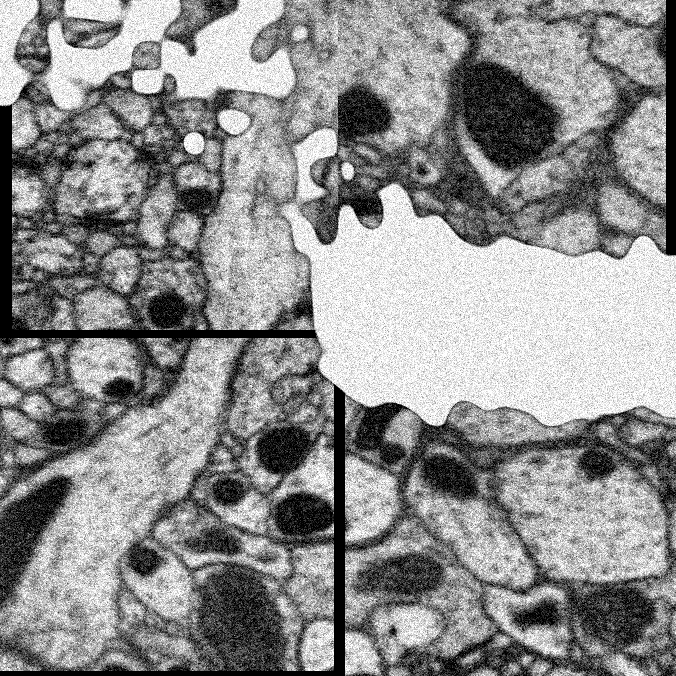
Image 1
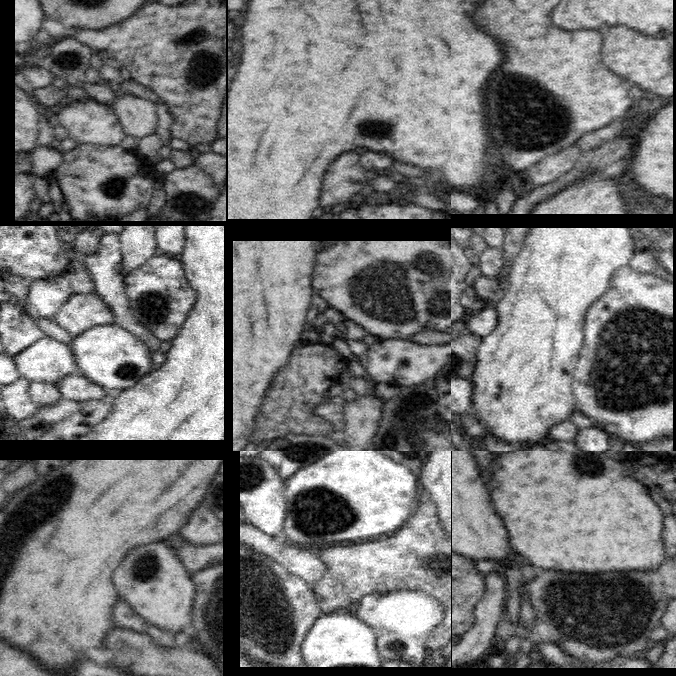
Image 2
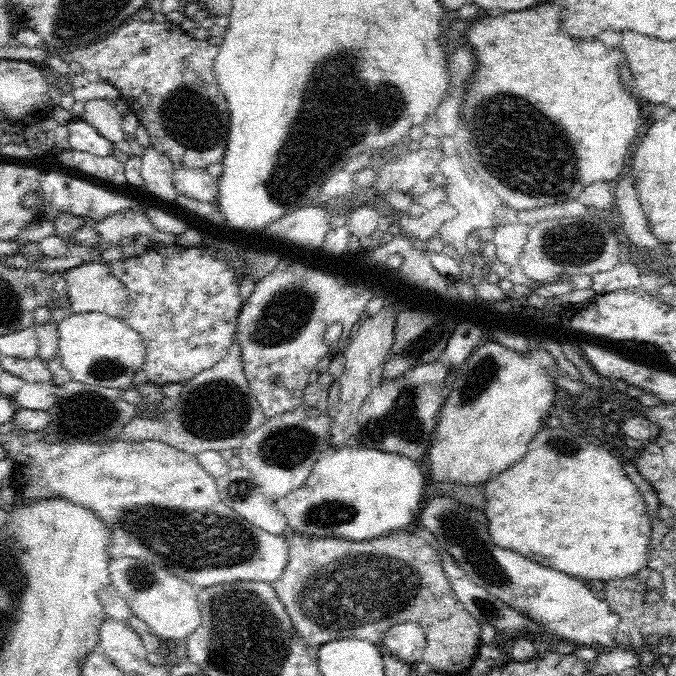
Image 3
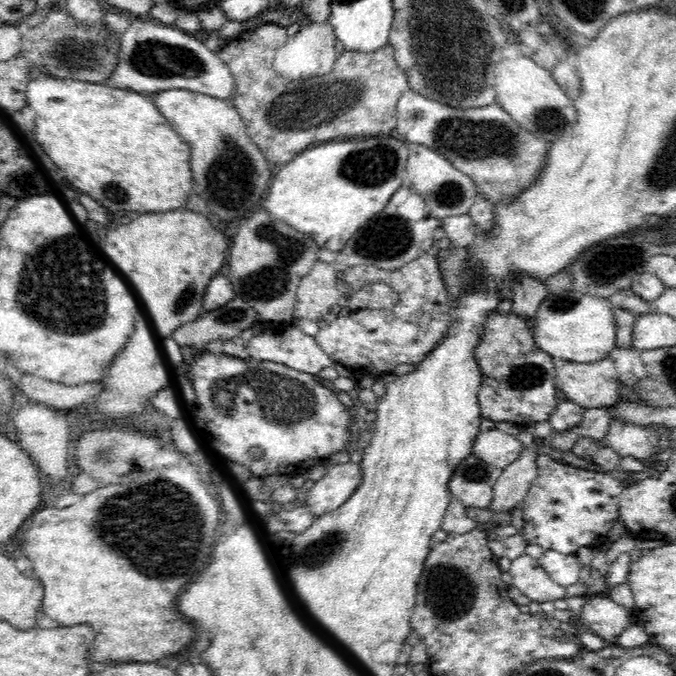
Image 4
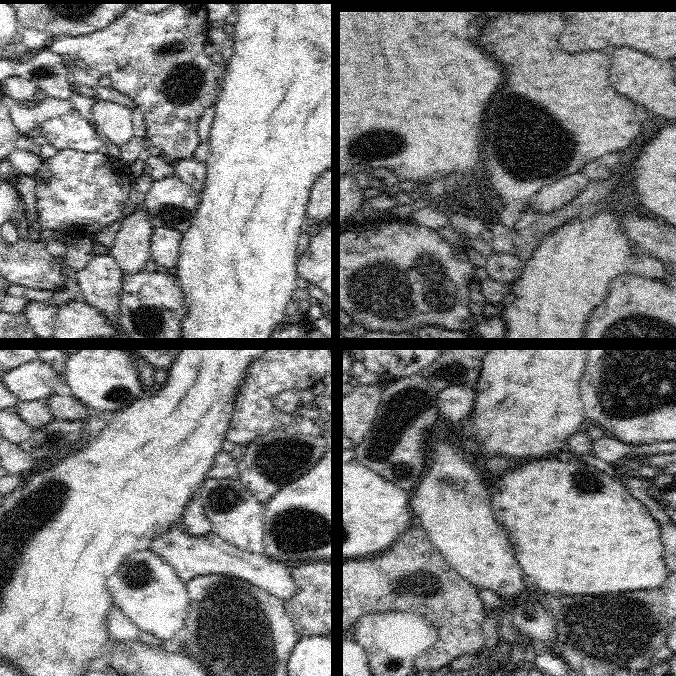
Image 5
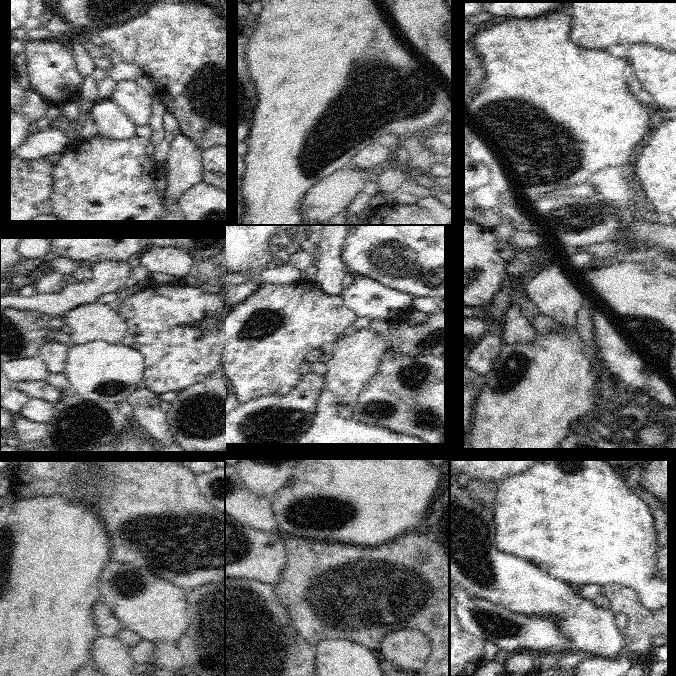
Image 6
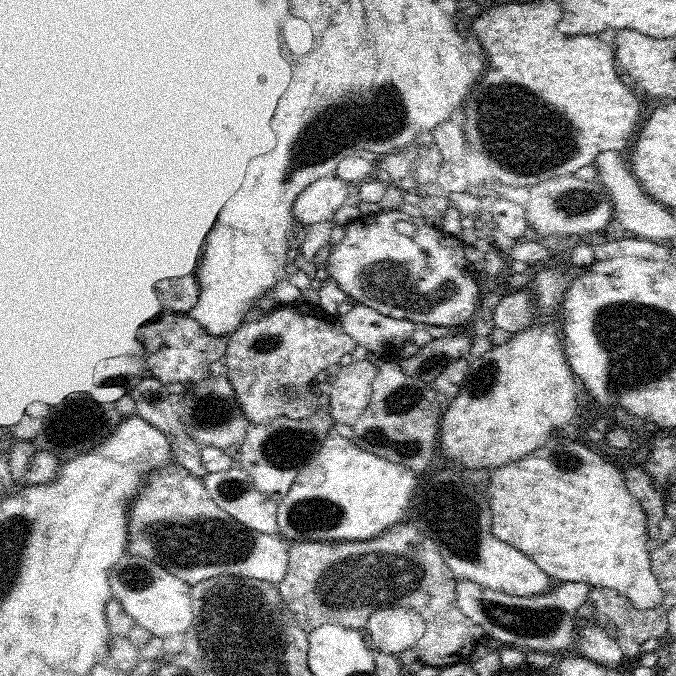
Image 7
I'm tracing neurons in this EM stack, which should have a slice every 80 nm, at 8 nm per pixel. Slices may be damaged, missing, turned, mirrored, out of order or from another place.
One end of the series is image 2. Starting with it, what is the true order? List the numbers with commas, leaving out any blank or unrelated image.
2, 5, 1, 4, 7, 6, 3

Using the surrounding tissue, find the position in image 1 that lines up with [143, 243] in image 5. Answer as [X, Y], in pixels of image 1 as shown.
[164, 227]

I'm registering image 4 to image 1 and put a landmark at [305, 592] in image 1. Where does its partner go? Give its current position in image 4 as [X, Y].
[384, 77]

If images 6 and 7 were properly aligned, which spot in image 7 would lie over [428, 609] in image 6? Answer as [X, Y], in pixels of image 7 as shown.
[418, 591]

